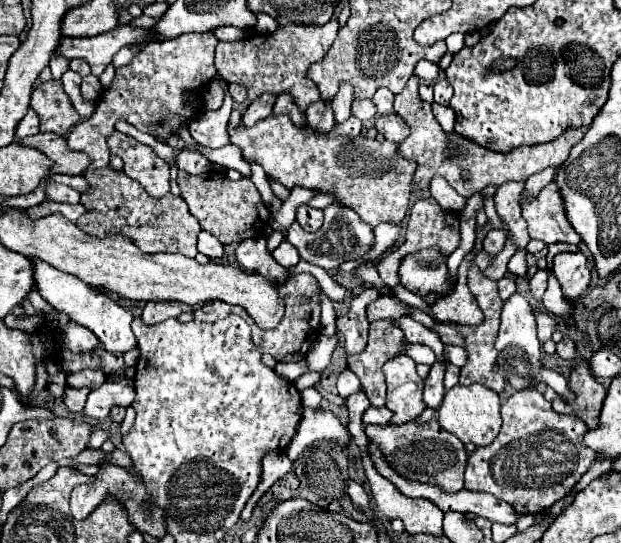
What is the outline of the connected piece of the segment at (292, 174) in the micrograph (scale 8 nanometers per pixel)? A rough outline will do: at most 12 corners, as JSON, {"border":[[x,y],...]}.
{"border":[[228,127],[286,189],[334,195],[370,227],[400,225],[416,161],[392,141]]}

